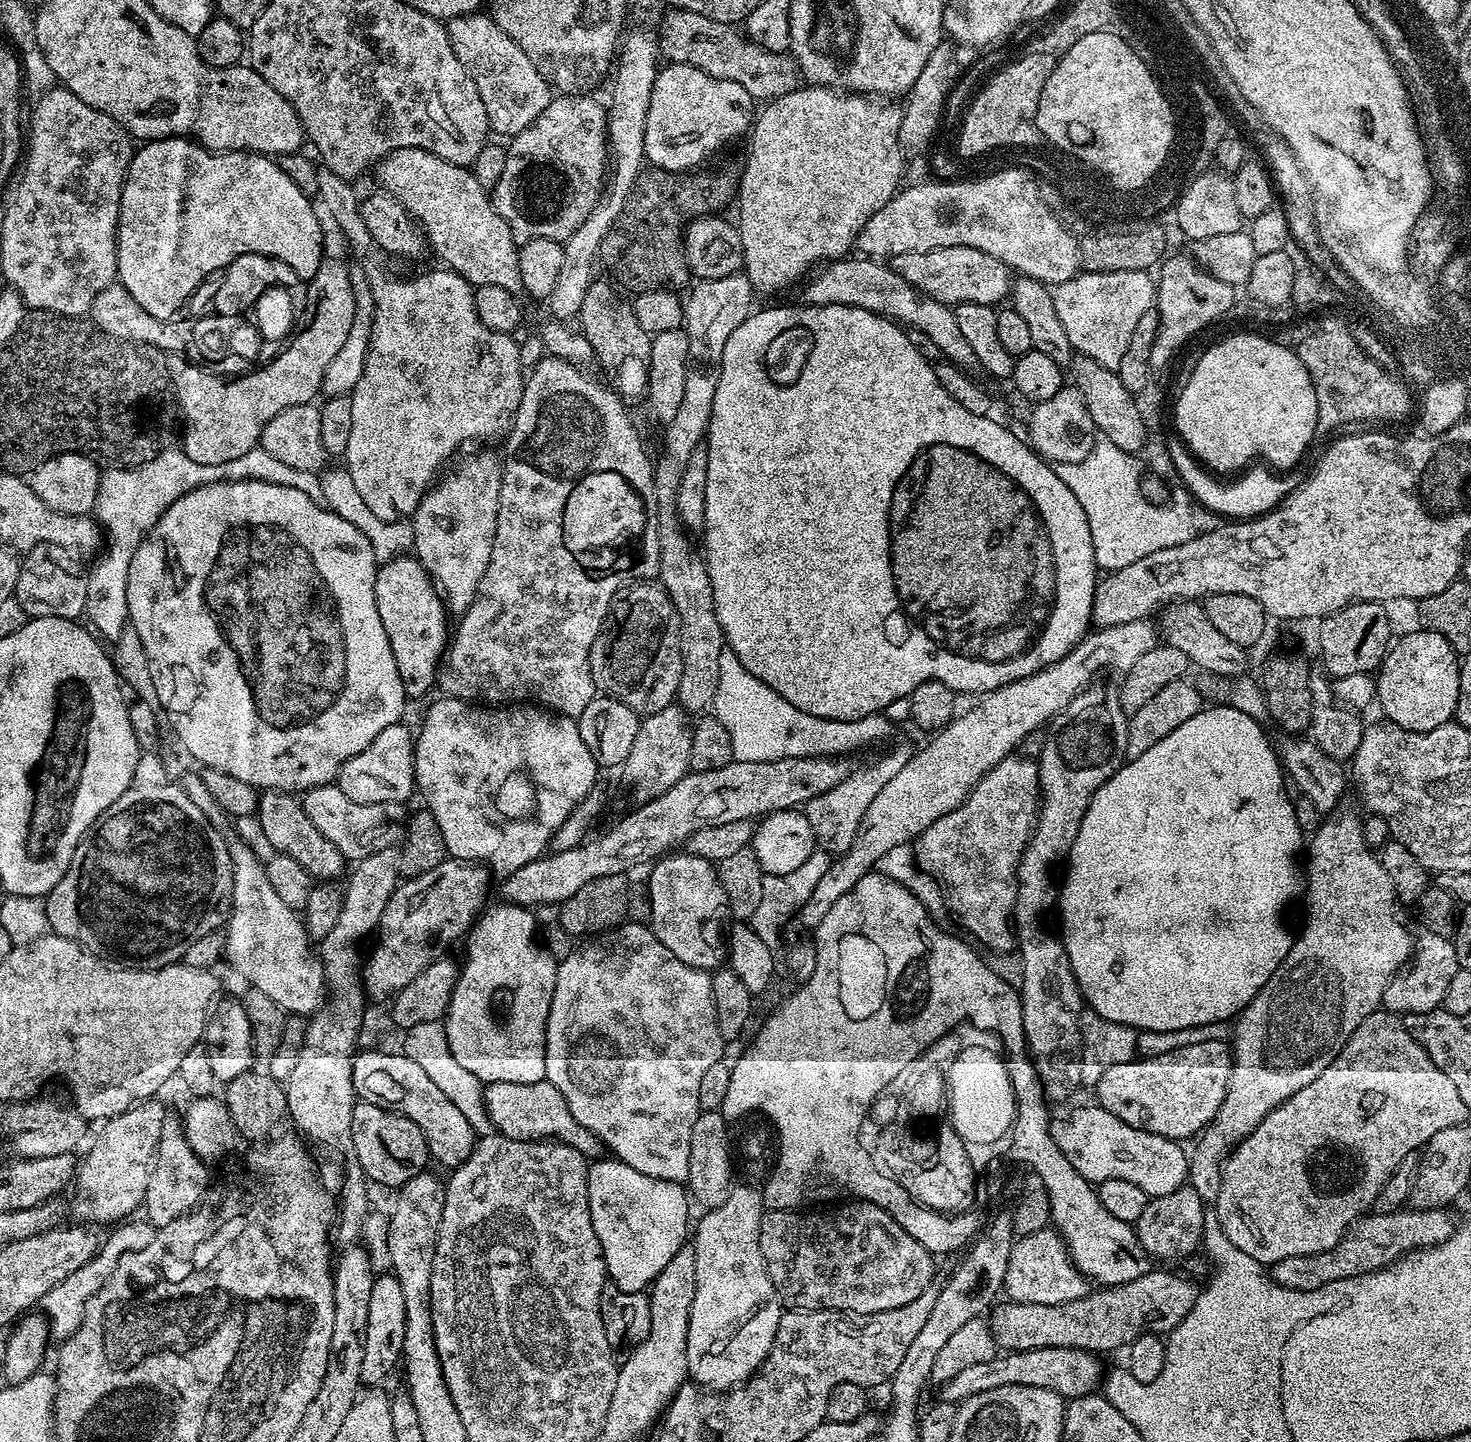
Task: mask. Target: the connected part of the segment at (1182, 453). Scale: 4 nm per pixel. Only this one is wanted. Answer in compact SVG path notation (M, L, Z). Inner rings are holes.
M1173 436L1165 441L1167 450L1174 463L1174 474L1180 478L1179 483L1191 493L1193 499L1226 518L1238 520L1255 518L1279 507L1298 485L1304 481L1303 473L1298 470L1290 470L1284 473L1275 472L1266 466L1254 466L1235 477L1232 482L1220 482L1213 473L1210 473L1189 451L1187 445L1178 436Z

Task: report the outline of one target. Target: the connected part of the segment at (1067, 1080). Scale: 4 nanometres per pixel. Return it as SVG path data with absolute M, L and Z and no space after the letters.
M1101 682L1093 683L1091 686L1079 692L1072 701L1067 704L1064 709L1057 714L1057 716L1051 720L1047 725L1046 731L1048 737L1046 738L1046 746L1042 746L1040 755L1038 757L1038 763L1040 766L1040 795L1042 797L1042 803L1040 805L1040 815L1036 818L1036 829L1032 831L1032 840L1025 848L1022 858L1020 859L1020 865L1016 867L1016 908L1012 911L1012 922L1014 925L1014 940L1018 945L1018 952L1020 948L1020 960L1018 960L1018 967L1021 970L1021 984L1018 987L1020 994L1020 1001L1024 1007L1024 1033L1028 1039L1028 1050L1032 1054L1032 1061L1036 1064L1038 1074L1042 1078L1042 1086L1044 1087L1044 1095L1048 1097L1049 1101L1056 1102L1056 1100L1064 1100L1068 1095L1071 1094L1075 1088L1081 1087L1082 1078L1082 1062L1080 1059L1083 1056L1083 1038L1080 1036L1080 1013L1082 1011L1082 997L1080 994L1080 987L1078 982L1074 978L1074 970L1070 966L1070 958L1066 954L1064 949L1064 941L1055 931L1047 932L1044 929L1044 924L1040 919L1044 916L1044 911L1048 907L1053 907L1054 904L1054 884L1052 888L1052 880L1048 877L1048 871L1051 870L1052 864L1056 864L1067 857L1068 851L1074 846L1074 838L1078 838L1078 830L1080 829L1080 823L1082 818L1086 814L1088 809L1088 801L1092 799L1092 795L1095 794L1106 781L1120 769L1120 765L1125 763L1126 760L1126 734L1128 733L1128 717L1129 713L1122 710L1122 702L1120 701L1119 691L1115 687L1107 688L1106 685L1100 684Z

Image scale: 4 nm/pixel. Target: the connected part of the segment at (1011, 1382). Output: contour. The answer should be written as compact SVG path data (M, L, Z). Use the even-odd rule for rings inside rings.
M1077 1348L1005 1351L986 1362L974 1362L974 1366L966 1366L966 1370L954 1374L954 1378L939 1385L938 1396L941 1400L959 1406L974 1394L986 1394L986 1390L998 1390L998 1386L1042 1386L1042 1390L1054 1390L1054 1394L1070 1401L1093 1395L1101 1387L1100 1360L1099 1355Z

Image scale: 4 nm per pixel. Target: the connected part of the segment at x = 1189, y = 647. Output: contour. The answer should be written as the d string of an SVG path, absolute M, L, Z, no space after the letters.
M1191 600L1173 602L1159 613L1158 632L1170 646L1178 646L1182 654L1186 654L1189 665L1201 668L1212 676L1232 676L1240 678L1248 668L1249 653L1238 646L1238 642L1230 642L1214 627L1214 622L1206 618L1203 607Z

